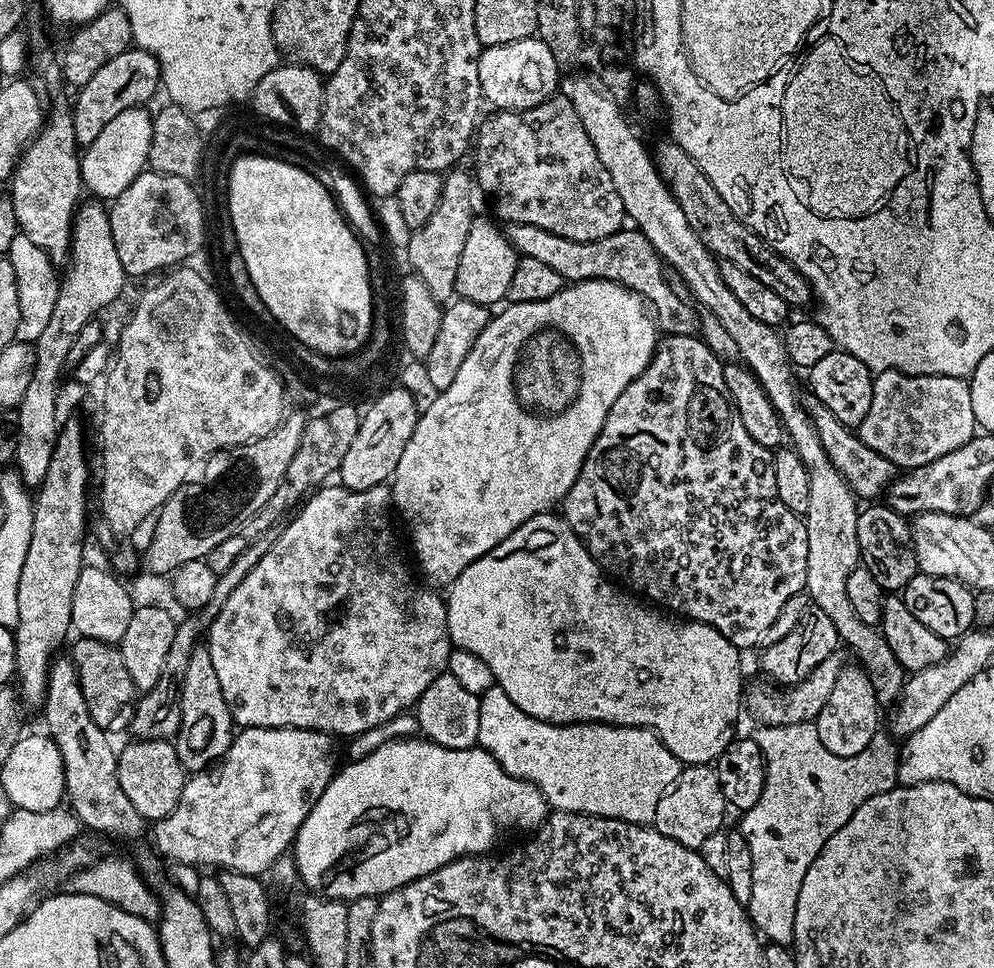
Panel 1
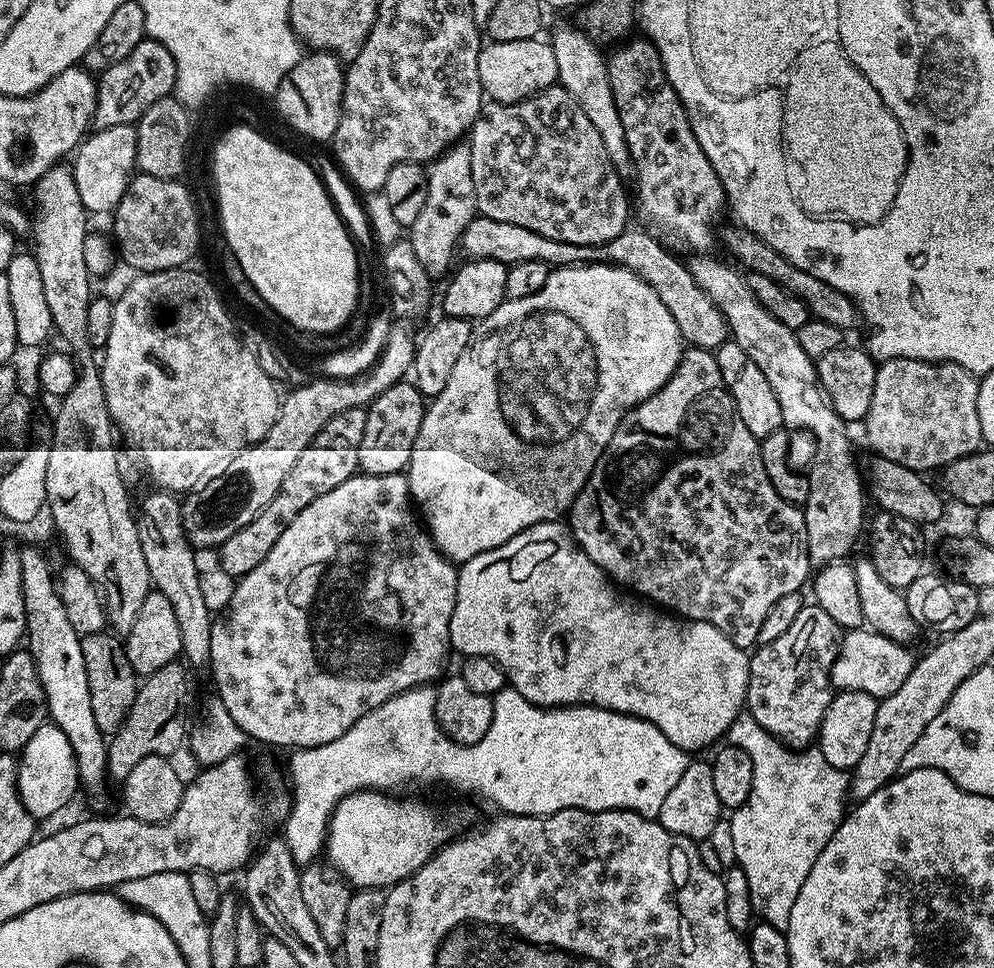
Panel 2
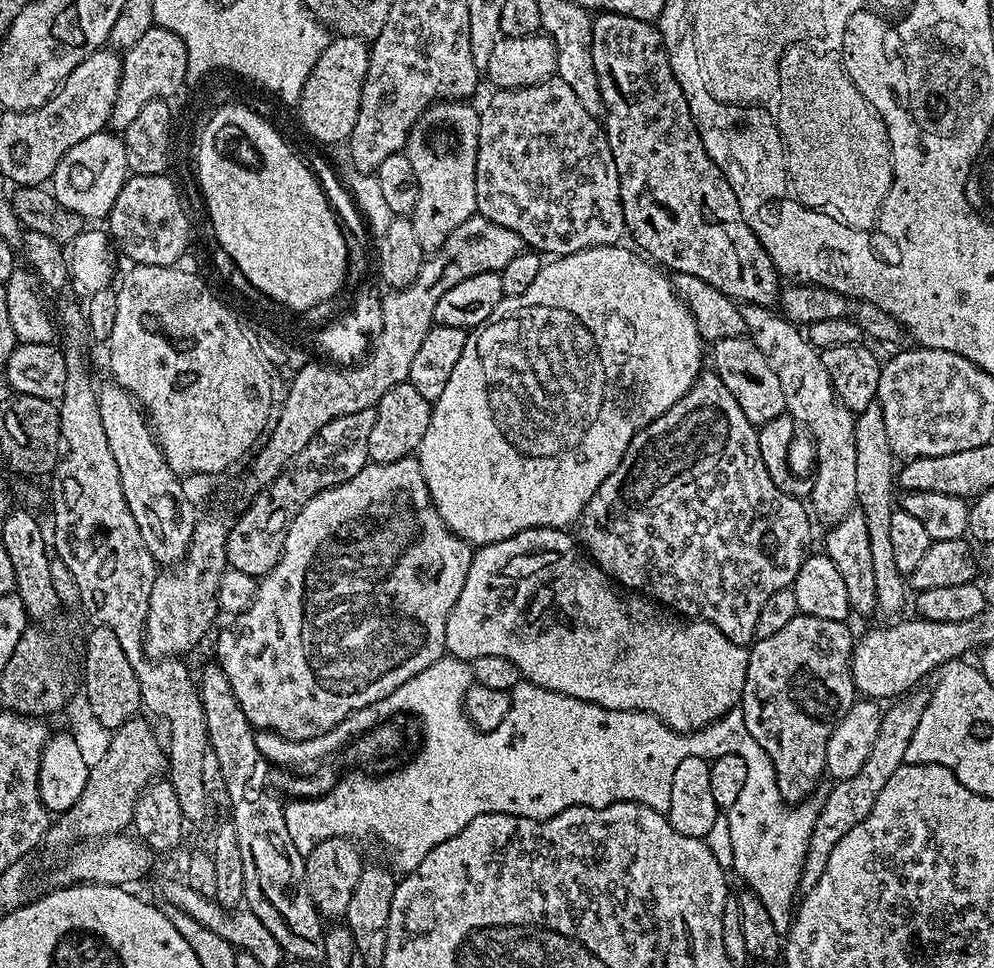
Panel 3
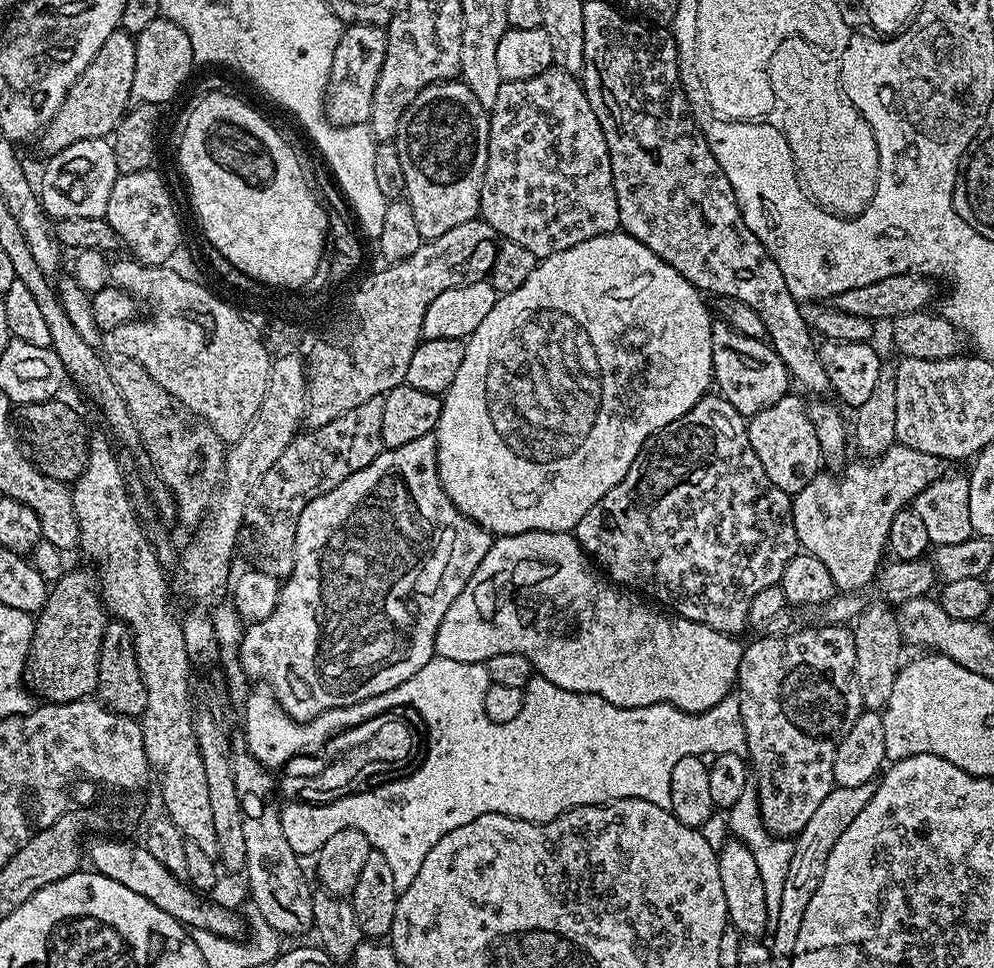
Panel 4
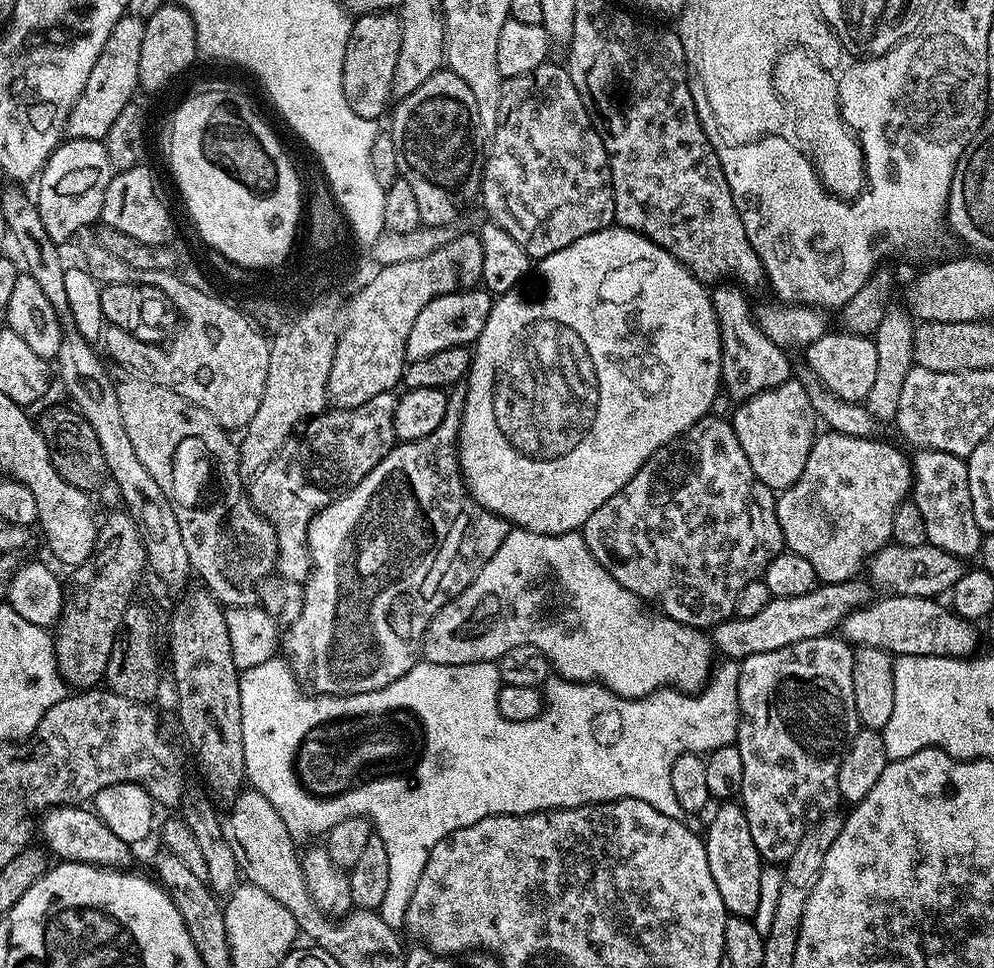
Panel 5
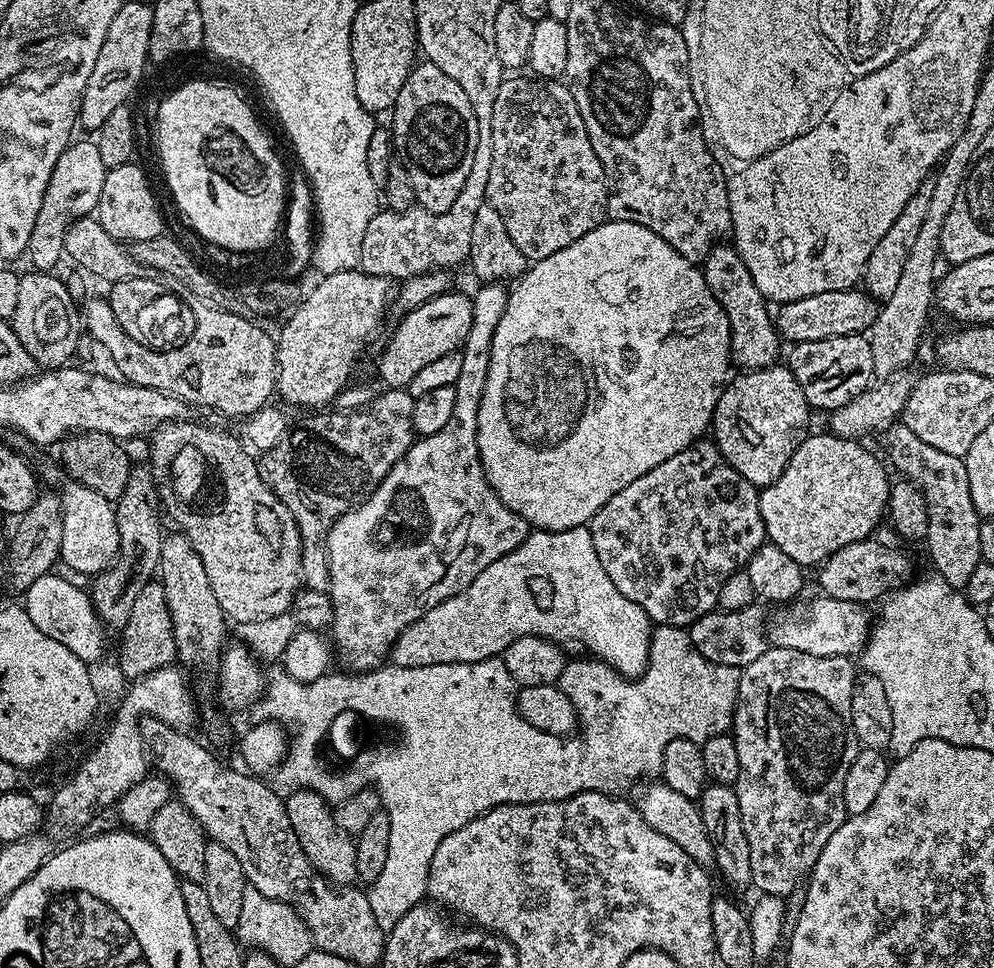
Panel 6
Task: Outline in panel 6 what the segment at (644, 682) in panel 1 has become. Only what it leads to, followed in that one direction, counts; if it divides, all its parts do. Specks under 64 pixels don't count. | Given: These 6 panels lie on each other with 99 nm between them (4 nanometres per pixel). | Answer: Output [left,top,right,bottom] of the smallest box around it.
[390,527,654,678]

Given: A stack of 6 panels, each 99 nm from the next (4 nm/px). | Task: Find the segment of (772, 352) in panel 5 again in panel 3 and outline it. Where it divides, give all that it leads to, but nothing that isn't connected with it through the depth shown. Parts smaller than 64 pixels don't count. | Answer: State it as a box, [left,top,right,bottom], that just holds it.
[711,335,786,425]

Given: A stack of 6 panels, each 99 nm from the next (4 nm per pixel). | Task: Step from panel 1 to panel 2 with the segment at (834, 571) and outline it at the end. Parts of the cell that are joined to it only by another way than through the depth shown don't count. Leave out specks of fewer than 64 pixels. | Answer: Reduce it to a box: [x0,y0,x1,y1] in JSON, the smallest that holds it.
[550,26,866,566]

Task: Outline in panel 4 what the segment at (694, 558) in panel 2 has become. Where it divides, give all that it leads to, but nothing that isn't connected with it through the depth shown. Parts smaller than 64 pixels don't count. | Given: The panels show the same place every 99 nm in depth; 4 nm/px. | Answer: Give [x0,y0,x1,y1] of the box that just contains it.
[574,394,801,634]

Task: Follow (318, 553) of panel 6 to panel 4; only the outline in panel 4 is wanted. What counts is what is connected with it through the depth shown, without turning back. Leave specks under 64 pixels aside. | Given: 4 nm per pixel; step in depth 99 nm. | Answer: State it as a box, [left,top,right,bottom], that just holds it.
[244,396,386,582]

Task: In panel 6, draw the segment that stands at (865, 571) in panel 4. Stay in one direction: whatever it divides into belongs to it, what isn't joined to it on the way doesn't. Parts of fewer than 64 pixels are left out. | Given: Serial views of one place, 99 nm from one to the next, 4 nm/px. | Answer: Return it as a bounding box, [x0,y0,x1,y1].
[760,434,890,566]

